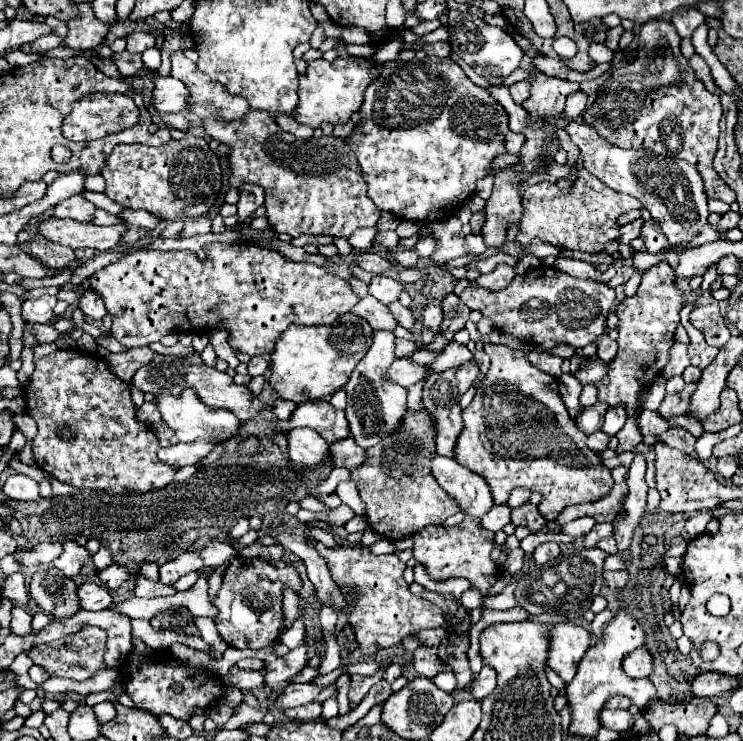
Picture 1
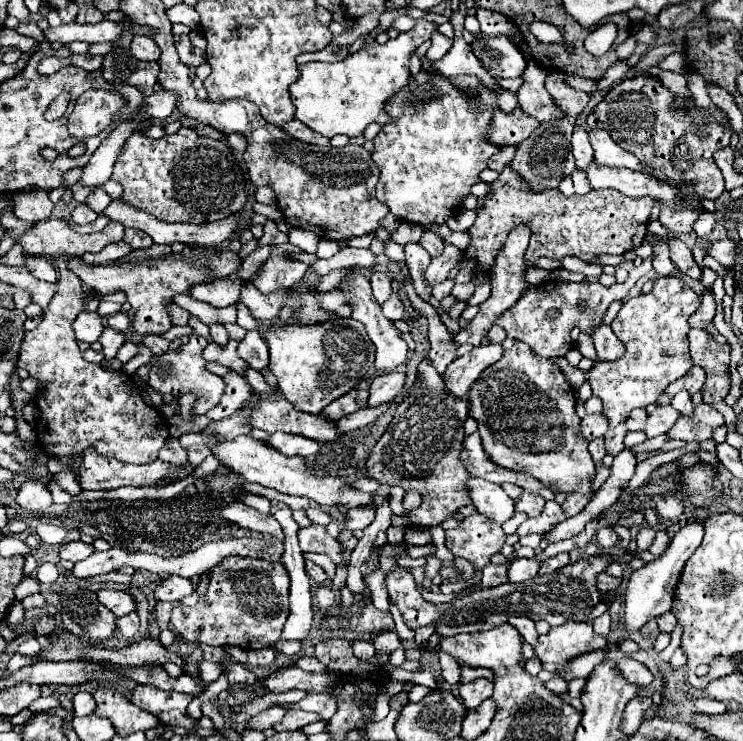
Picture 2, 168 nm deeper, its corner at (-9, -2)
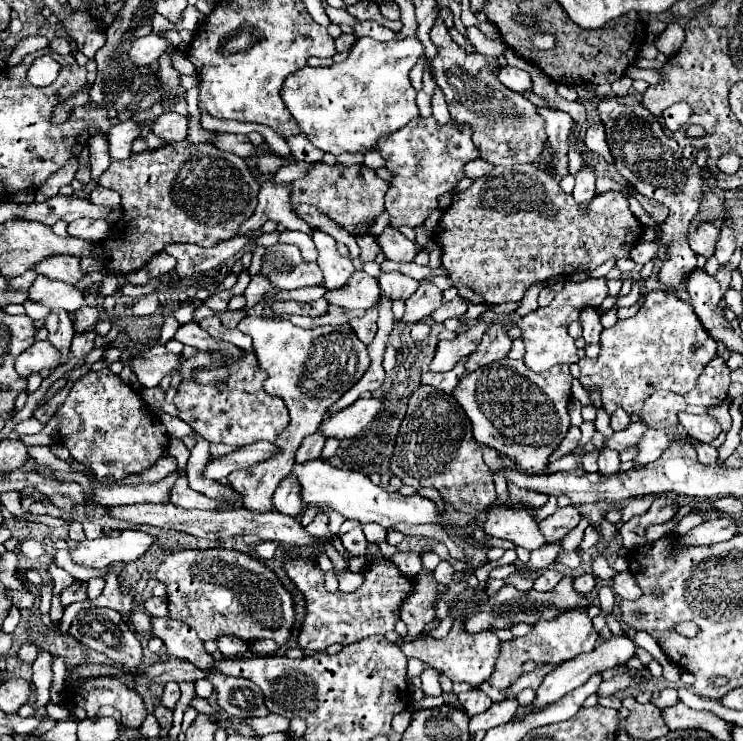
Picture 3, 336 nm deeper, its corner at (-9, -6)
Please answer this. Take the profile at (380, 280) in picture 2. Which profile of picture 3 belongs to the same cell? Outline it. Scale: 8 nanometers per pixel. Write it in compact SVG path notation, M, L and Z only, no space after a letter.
M359 270L359 272L355 272L355 278L351 278L351 282L343 290L327 292L325 300L329 304L337 304L337 306L345 306L345 308L367 310L367 308L379 304L381 288L379 288L377 278Z

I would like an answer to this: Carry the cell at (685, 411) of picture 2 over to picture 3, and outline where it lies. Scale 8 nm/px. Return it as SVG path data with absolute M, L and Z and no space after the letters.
M679 412L677 416L679 416L679 422L685 426L685 430L689 432L689 436L693 436L699 442L711 442L721 432L719 422L709 414L695 416L687 412Z

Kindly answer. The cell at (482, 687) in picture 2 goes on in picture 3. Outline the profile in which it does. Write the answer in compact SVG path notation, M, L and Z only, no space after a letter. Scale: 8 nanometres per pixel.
M473 688L469 692L461 692L459 694L459 702L461 702L461 706L465 708L465 712L469 716L485 712L493 704L491 698L487 698L487 694L483 690L479 690L479 688Z

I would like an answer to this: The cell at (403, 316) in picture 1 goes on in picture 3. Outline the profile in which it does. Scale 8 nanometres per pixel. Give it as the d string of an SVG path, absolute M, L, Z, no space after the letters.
M399 271L383 274L378 281L380 288L390 298L391 302L395 302L395 300L405 302L417 290L417 280L405 276Z

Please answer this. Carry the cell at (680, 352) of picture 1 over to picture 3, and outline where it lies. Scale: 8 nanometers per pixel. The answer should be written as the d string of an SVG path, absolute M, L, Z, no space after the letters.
M659 390L645 402L641 420L647 422L651 428L667 428L677 422L677 412L685 408L687 408L687 402L681 394Z

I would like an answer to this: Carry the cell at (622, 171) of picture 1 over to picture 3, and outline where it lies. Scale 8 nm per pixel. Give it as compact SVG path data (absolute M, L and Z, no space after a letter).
M595 124L595 126L587 128L587 132L585 132L585 144L587 144L587 148L591 152L595 152L597 156L605 158L605 162L609 162L609 164L615 162L615 158L611 156L611 150L607 146L605 132L603 132L603 126L601 124Z

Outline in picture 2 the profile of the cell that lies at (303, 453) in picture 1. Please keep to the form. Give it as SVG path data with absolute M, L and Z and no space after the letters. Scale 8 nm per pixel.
M275 432L263 440L263 444L279 450L281 454L287 456L311 456L319 452L319 444L309 438L301 438L297 434L285 434L285 432Z

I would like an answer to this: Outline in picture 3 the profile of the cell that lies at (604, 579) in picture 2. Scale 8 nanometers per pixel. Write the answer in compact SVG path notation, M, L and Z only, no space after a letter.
M583 574L583 576L579 576L579 578L575 578L575 586L577 586L577 590L579 592L585 592L585 594L591 594L593 590L595 590L595 586L597 586L597 580L595 580L595 576L593 574Z

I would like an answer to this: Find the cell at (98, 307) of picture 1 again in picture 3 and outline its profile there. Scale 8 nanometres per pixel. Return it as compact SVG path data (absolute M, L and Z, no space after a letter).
M87 330L87 332L81 332L77 336L73 336L73 342L71 342L71 354L79 360L85 360L87 354L93 350L93 342L97 338L97 332L95 330Z

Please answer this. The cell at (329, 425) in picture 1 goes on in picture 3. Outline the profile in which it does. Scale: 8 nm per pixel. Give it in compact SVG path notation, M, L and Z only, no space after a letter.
M211 352L211 356L213 356L213 364L209 368L215 368L221 360L225 360L229 364L231 376L223 390L217 390L213 386L199 386L193 380L193 376L191 380L181 382L177 396L173 400L175 406L179 408L181 420L193 426L193 430L197 430L209 442L221 442L231 446L247 446L259 440L275 442L277 436L287 428L289 414L281 398L265 392L263 380L267 378L267 372L259 368L255 354L245 352L243 360L233 360L221 352Z

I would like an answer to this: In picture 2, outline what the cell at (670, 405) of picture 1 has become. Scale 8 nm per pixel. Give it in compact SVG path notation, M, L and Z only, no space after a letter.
M671 406L657 408L647 416L647 426L643 428L643 432L647 438L661 436L671 428L671 424L675 424L677 418L679 418L679 412L671 412Z

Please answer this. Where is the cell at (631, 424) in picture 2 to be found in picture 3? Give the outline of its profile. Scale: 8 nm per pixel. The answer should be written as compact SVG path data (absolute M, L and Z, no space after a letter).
M617 410L613 416L611 416L611 428L621 432L621 430L627 430L627 426L631 424L631 416L625 412L625 410Z

